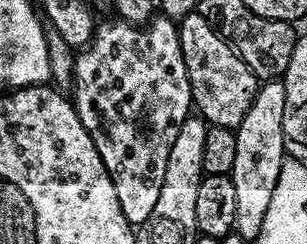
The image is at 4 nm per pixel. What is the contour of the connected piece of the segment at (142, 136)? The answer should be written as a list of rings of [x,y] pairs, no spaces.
[[[156,16],[147,25],[115,21],[104,22],[101,26],[99,23],[91,42],[76,54],[70,90],[76,93],[74,105],[78,120],[82,120],[82,128],[90,132],[90,140],[94,140],[94,148],[98,148],[98,156],[102,156],[102,164],[106,164],[122,216],[126,216],[133,228],[139,228],[149,218],[150,212],[154,212],[154,204],[158,204],[170,148],[174,148],[178,128],[182,128],[193,109],[192,89],[180,47],[180,32],[173,19]]]

